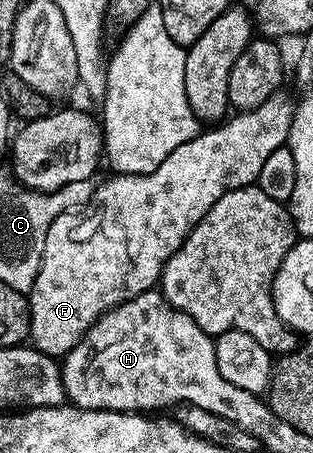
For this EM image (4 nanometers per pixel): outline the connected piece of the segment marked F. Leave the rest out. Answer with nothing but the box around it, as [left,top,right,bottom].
[27,91,294,359]

